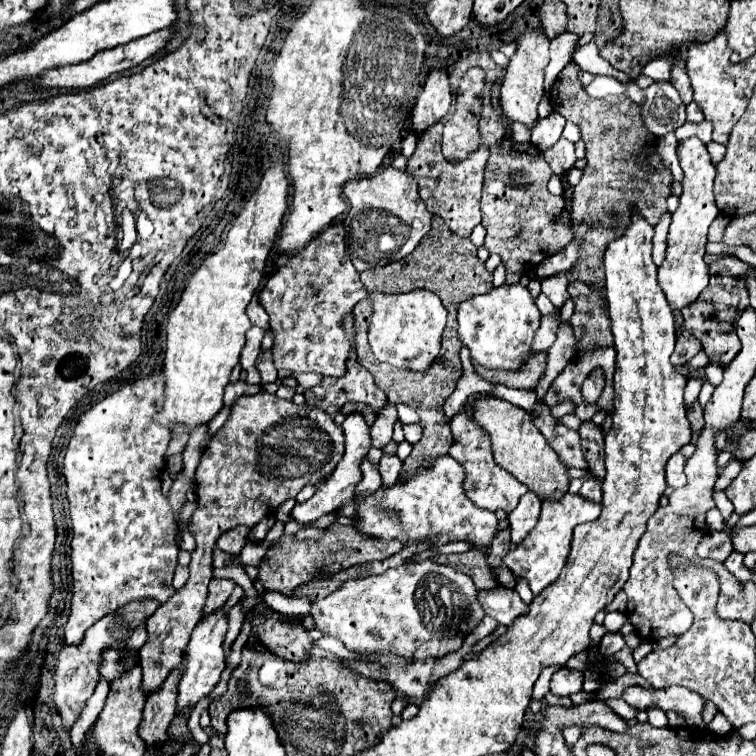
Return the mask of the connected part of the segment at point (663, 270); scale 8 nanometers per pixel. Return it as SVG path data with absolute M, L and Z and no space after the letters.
M696 136L686 138L678 144L678 160L684 170L684 192L680 196L680 206L672 214L672 224L668 232L668 248L666 248L666 258L662 266L658 268L658 282L660 288L666 294L666 300L672 310L680 312L684 306L692 304L696 296L708 286L708 266L704 262L704 246L706 246L706 236L710 224L716 220L720 210L716 208L714 194L712 194L712 182L716 176L716 168L710 162L710 156L706 152L706 144L700 142Z

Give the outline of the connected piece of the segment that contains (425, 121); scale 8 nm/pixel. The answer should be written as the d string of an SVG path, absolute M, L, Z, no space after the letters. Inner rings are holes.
M438 66L432 68L426 74L424 88L416 100L416 106L412 110L412 128L422 134L432 124L436 124L440 118L444 118L452 106L452 86L448 72Z

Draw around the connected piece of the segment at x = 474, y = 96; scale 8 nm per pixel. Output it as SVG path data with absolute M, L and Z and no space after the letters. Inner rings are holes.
M470 68L456 90L454 114L444 124L442 134L442 152L448 160L468 156L474 148L478 148L478 118L482 106L482 88L484 88L484 70Z

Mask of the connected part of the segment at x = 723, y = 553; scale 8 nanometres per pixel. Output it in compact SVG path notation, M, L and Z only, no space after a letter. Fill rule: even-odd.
M708 530L696 546L696 556L724 562L734 552L732 536L726 530Z

